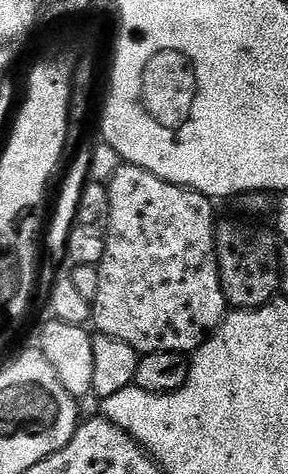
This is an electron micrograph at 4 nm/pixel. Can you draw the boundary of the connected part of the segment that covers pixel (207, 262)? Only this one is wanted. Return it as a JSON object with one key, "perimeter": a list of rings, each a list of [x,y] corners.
{"perimeter":[[[122,163],[115,169],[113,176],[107,181],[109,189],[109,202],[111,204],[111,214],[109,215],[109,225],[105,235],[105,249],[101,263],[97,265],[98,270],[98,294],[95,295],[91,303],[91,324],[96,331],[103,336],[119,338],[119,342],[127,342],[139,354],[147,352],[179,352],[182,354],[192,354],[217,331],[222,320],[227,315],[227,305],[223,286],[221,285],[221,275],[217,265],[217,233],[215,231],[215,219],[213,220],[214,201],[194,188],[183,188],[179,184],[172,184],[163,178],[156,176],[154,172],[143,170],[134,164]]]}

